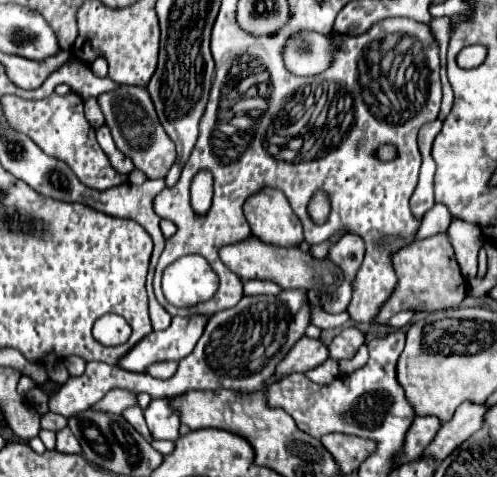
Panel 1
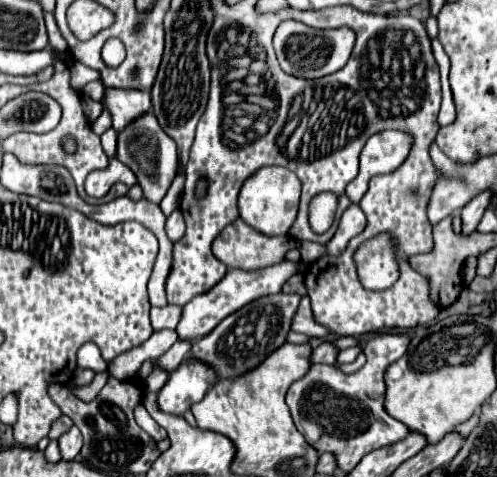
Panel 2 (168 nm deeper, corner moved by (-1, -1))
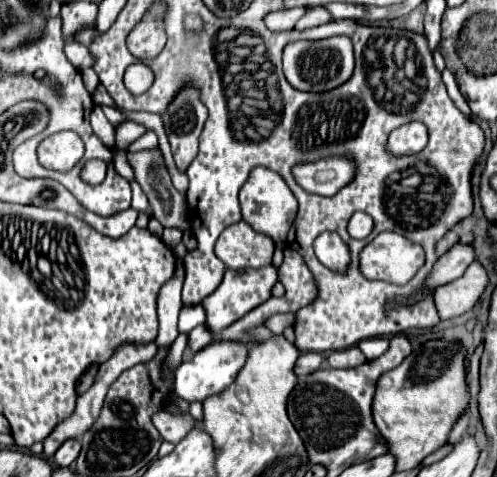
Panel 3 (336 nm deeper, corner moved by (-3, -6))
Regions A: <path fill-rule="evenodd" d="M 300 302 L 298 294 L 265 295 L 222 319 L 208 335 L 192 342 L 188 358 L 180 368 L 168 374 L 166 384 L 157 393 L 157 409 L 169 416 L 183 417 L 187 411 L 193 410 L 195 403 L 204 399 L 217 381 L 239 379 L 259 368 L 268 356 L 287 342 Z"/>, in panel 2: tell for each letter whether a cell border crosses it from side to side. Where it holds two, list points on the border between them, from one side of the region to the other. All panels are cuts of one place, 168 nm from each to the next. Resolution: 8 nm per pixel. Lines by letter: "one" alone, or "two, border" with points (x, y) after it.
A: two, border (188, 359), (195, 359), (207, 365), (217, 380)

